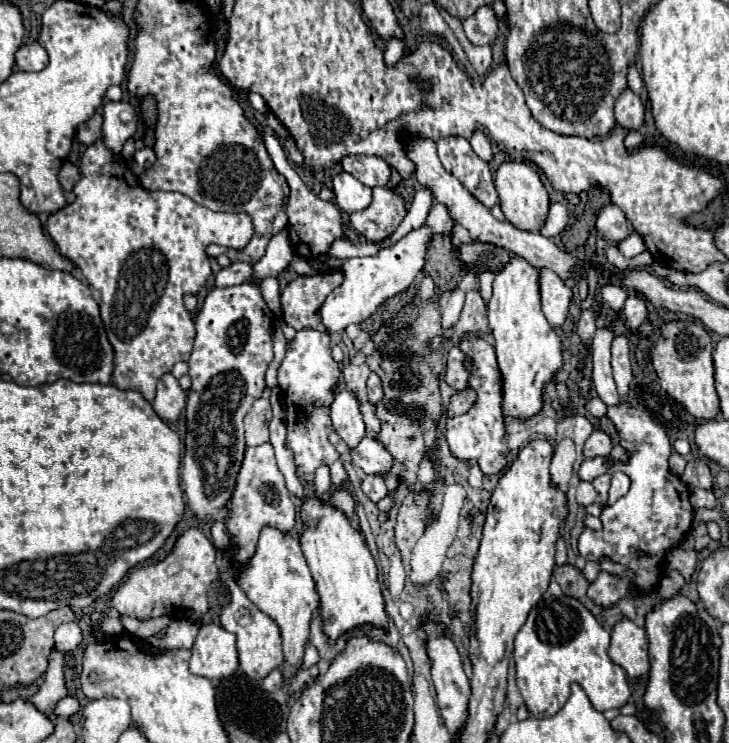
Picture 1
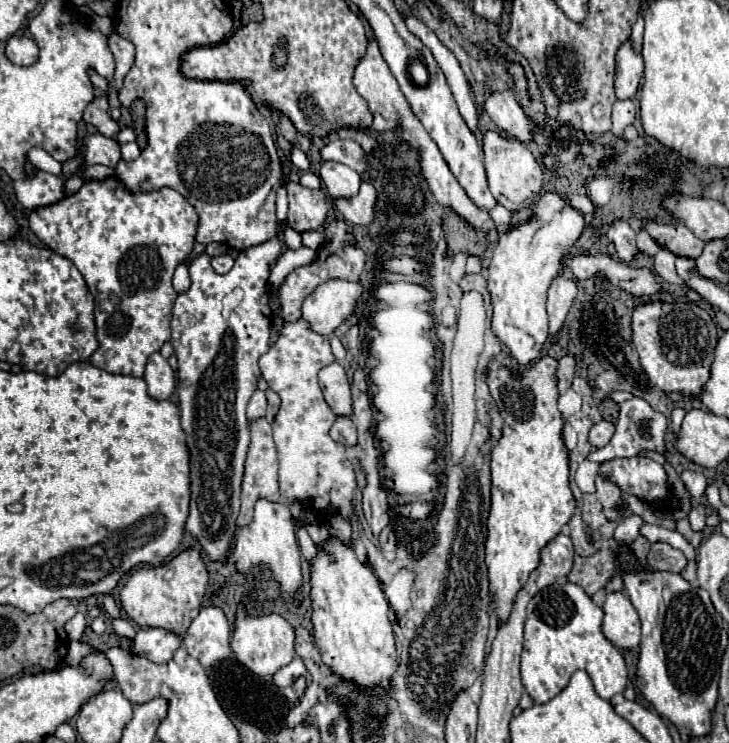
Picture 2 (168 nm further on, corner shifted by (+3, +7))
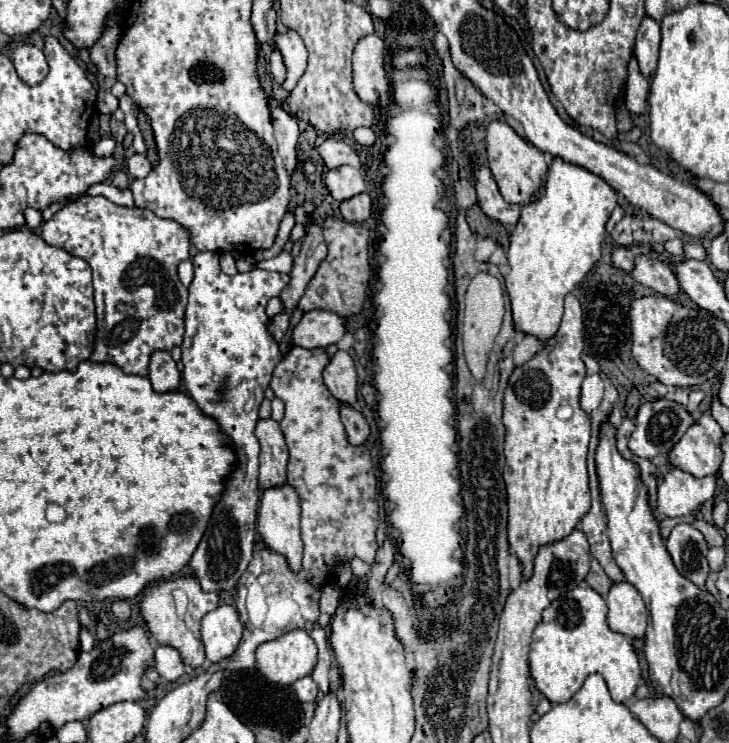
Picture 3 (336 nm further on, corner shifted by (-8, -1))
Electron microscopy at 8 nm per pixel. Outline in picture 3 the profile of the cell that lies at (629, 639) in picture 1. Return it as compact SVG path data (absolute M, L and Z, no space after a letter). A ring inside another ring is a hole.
M626 580L620 584L612 584L608 596L608 626L614 632L620 632L630 638L642 638L646 630L648 612L642 596L636 592L632 584Z

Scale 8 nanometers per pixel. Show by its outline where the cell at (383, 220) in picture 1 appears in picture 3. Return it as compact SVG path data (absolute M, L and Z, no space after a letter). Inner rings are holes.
M366 192L352 196L340 204L340 214L348 222L364 222L372 212L372 200Z

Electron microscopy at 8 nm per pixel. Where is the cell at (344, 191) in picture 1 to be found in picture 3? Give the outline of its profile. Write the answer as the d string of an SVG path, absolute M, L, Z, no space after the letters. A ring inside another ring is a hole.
M340 166L324 174L324 184L334 200L342 202L366 190L362 174L352 166Z

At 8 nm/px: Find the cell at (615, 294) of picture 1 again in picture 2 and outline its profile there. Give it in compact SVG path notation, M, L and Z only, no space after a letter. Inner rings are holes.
M631 398L631 400L625 400L619 404L619 420L615 424L615 434L611 438L611 442L595 452L591 452L587 456L587 460L593 460L593 462L609 462L609 460L615 460L615 458L631 458L631 456L637 456L641 450L657 450L661 454L667 452L665 448L665 442L663 442L663 436L665 436L665 428L667 428L667 420L663 414L655 412L645 400L641 398Z

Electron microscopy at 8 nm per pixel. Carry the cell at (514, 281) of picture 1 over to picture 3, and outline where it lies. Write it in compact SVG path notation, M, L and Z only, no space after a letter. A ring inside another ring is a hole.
M554 158L548 168L544 194L542 200L554 200L554 204L526 204L522 208L522 216L516 224L516 230L510 234L510 248L508 248L508 262L512 266L510 274L506 276L506 290L512 304L512 316L518 330L526 334L538 336L542 342L554 336L560 326L562 318L562 304L564 296L574 290L574 286L590 272L594 262L600 258L600 248L606 238L606 222L610 212L618 206L616 192L610 184L606 184L600 176L592 174L590 170L564 162L562 158Z

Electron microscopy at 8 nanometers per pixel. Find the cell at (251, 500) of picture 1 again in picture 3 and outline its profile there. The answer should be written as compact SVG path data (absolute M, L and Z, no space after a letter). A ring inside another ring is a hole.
M272 418L258 420L256 438L260 442L260 486L268 488L274 484L286 482L286 464L288 464L288 448L284 442L284 434L280 432L280 424Z

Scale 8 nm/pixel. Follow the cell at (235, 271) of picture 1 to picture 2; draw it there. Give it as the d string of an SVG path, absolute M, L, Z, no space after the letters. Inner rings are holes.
M229 254L211 258L211 266L213 266L213 270L215 270L217 274L227 274L227 272L233 268L233 264L235 264L235 260L233 260L233 256L229 256Z

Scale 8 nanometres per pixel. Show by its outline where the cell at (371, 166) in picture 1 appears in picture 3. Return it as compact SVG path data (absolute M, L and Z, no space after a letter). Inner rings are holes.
M328 138L324 140L318 148L318 154L320 158L324 160L326 168L338 168L338 166L354 166L354 168L360 168L360 158L356 154L354 148L350 148L346 142L342 140L334 140L334 138Z

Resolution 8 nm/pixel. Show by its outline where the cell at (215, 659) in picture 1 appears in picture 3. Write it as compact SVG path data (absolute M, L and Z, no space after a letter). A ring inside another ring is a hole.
M218 606L202 618L202 642L206 646L206 658L220 662L234 654L244 626L234 606Z

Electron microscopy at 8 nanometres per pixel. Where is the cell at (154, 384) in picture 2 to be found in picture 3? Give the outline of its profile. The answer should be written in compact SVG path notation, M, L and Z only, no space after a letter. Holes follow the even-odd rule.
M156 350L150 356L150 366L148 366L148 378L152 382L152 388L156 392L168 392L176 390L180 384L180 372L176 368L176 362L172 360L170 352L166 350Z

